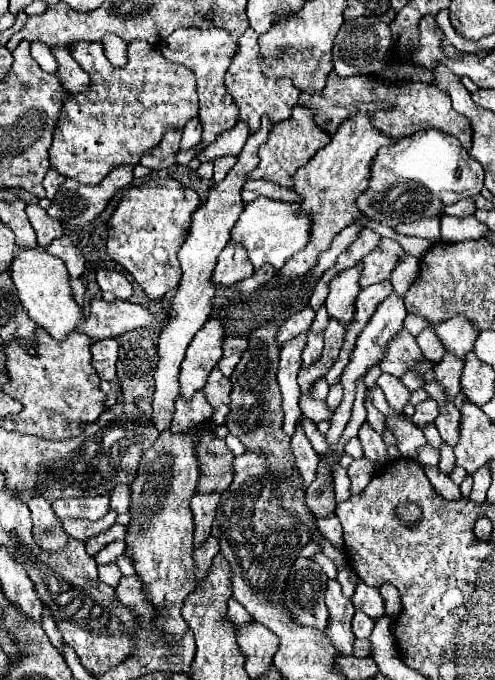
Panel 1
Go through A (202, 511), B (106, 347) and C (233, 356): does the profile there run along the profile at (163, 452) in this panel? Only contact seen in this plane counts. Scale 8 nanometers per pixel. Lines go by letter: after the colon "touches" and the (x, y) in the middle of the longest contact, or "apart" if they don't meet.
A: touches (193, 521)
B: apart
C: apart

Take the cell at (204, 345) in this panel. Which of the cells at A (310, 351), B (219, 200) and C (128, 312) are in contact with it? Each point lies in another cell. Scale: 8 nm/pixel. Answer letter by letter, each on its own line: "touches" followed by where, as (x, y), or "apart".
A: apart
B: touches (185, 353)
C: apart

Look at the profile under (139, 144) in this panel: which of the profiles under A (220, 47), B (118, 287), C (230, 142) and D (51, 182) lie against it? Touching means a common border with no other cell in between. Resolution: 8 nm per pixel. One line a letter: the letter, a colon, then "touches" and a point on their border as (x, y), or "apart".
A: touches (188, 69)
B: apart
C: apart
D: touches (58, 171)

